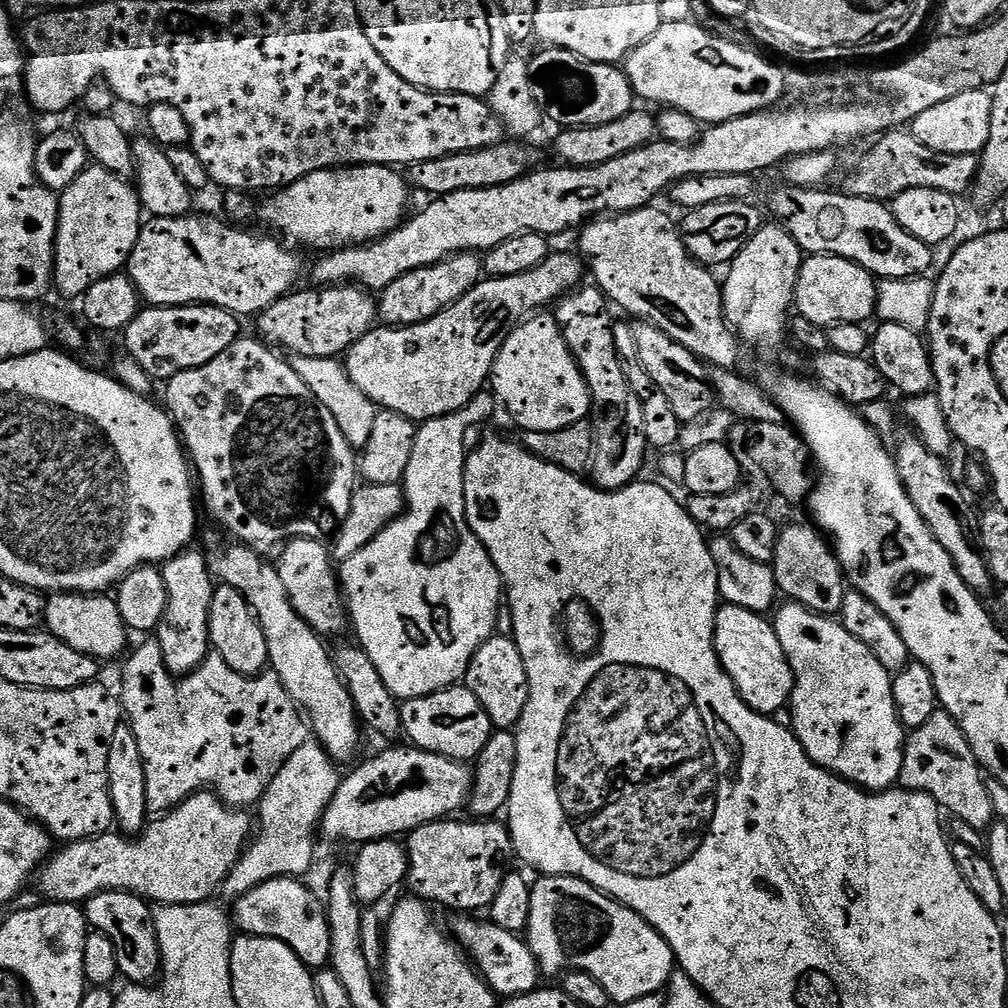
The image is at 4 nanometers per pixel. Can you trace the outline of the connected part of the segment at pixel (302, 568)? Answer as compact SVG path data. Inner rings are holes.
M289 540L279 556L282 586L286 586L286 594L297 614L324 638L342 631L344 624L346 628L346 604L329 545L324 540Z

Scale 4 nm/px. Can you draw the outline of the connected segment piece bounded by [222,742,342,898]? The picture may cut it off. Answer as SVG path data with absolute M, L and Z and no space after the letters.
M318 742L298 746L298 750L294 750L294 754L286 758L278 774L274 774L270 786L264 791L264 797L258 802L258 835L232 865L232 870L222 885L222 892L229 898L235 898L245 896L250 890L254 890L254 886L262 886L262 882L277 880L279 876L307 877L307 872L312 868L312 859L316 856L316 844L312 839L316 832L318 836L324 811L330 806L342 779L342 772L336 767L337 761Z

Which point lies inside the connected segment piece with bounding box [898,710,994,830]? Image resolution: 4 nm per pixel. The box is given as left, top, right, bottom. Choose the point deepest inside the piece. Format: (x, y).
(938, 760)

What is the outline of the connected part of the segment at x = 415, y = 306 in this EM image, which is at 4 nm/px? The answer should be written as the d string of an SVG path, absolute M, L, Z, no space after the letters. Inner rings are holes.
M460 252L437 264L402 274L398 282L390 282L390 286L379 293L379 319L390 328L409 328L421 324L462 299L481 279L482 260L475 252Z

